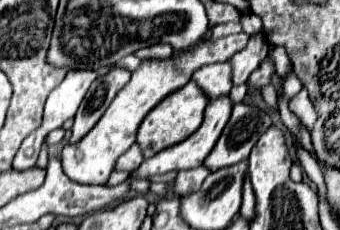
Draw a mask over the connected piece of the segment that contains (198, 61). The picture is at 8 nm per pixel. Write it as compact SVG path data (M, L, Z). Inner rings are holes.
M248 33L228 35L218 41L200 41L192 49L188 49L180 55L174 55L166 61L154 61L154 63L144 61L132 73L128 87L124 87L114 97L114 101L110 103L110 107L106 109L102 119L92 127L92 131L88 131L88 135L84 135L84 139L80 139L80 143L66 143L64 145L64 149L62 149L64 173L72 181L82 181L88 185L92 185L96 181L108 181L110 173L114 171L116 159L136 141L136 129L142 123L142 119L148 115L148 111L154 109L166 95L184 87L190 81L190 75L198 67L218 63L218 61L228 61L236 51L240 51L248 45L248 39L250 39Z

